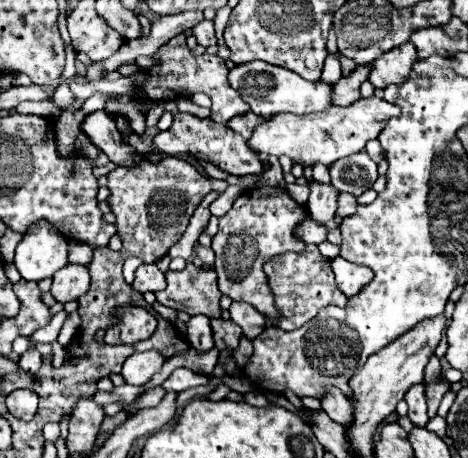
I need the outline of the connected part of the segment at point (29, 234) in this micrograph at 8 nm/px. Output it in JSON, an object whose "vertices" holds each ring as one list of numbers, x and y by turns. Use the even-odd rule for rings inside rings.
{"vertices":[[46,222,32,224,16,246,14,264,24,280,52,278,56,270,68,264,66,238]]}

